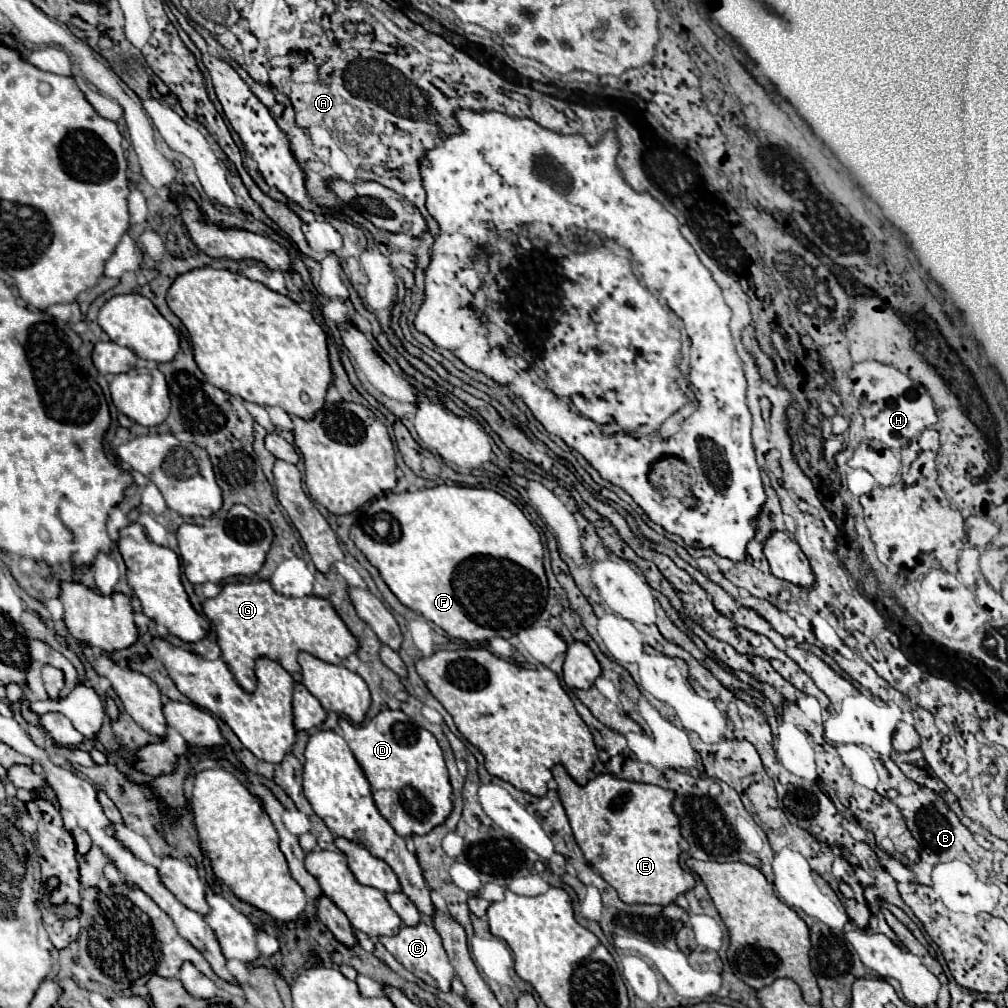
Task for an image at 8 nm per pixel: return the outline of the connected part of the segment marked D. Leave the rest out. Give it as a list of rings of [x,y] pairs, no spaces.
[[[384,709],[374,719],[370,719],[368,725],[356,725],[356,727],[348,719],[340,717],[340,729],[342,729],[342,735],[344,735],[346,743],[350,745],[356,761],[362,765],[366,779],[370,781],[374,803],[376,803],[378,811],[394,827],[394,831],[400,837],[426,835],[434,827],[438,827],[446,821],[446,817],[452,811],[452,799],[450,799],[452,785],[448,779],[448,769],[444,765],[442,749],[438,747],[438,741],[430,731],[416,725],[402,711],[392,711],[392,709]]]

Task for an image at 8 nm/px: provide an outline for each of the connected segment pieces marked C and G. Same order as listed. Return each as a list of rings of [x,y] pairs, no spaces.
[[[420,921],[414,927],[402,925],[402,929],[398,931],[398,935],[392,937],[380,937],[378,939],[408,971],[412,971],[416,977],[420,977],[422,981],[426,981],[432,987],[438,987],[442,991],[450,989],[450,981],[454,977],[454,969],[448,961],[448,955],[444,951],[444,945],[440,941],[438,931],[428,923],[428,921]]]
[[[262,579],[248,583],[228,583],[214,599],[206,599],[202,609],[216,625],[222,659],[228,663],[236,681],[248,693],[256,689],[254,668],[256,657],[260,655],[266,655],[278,661],[286,671],[296,673],[296,657],[300,651],[308,651],[326,663],[338,665],[360,647],[360,641],[352,635],[328,599],[316,595],[306,595],[302,599],[284,597],[272,589],[270,581]]]

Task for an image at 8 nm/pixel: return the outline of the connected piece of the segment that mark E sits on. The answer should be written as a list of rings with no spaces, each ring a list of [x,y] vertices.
[[[554,765],[552,775],[558,783],[560,801],[570,819],[578,847],[582,849],[592,869],[600,873],[600,877],[618,891],[618,897],[624,903],[670,905],[678,895],[694,887],[696,881],[692,873],[680,867],[680,853],[688,851],[690,845],[680,833],[680,817],[672,809],[672,801],[676,797],[674,791],[658,787],[658,785],[626,781],[608,773],[596,775],[586,785],[578,785],[562,765]]]

